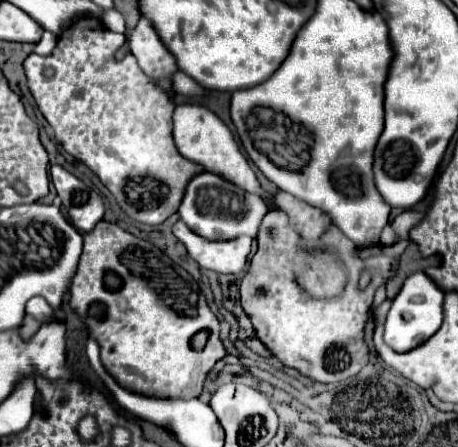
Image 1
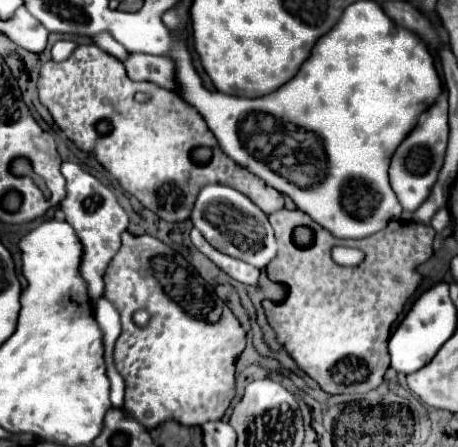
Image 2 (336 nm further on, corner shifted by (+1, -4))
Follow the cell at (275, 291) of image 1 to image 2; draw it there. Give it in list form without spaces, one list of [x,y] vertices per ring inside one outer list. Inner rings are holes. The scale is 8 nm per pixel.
[[[280,209],[270,215],[270,223],[274,227],[276,239],[278,239],[278,255],[276,259],[268,265],[266,273],[268,279],[280,285],[286,285],[286,299],[280,303],[264,301],[264,311],[268,315],[268,323],[274,327],[278,341],[286,347],[290,357],[298,363],[298,367],[310,375],[318,385],[330,393],[330,395],[340,395],[340,393],[368,393],[384,381],[384,373],[390,367],[390,355],[388,355],[388,339],[390,339],[390,329],[392,323],[398,319],[402,313],[406,301],[414,295],[416,287],[422,283],[422,275],[416,273],[416,267],[432,257],[432,241],[434,241],[434,229],[430,225],[422,223],[412,223],[412,221],[390,221],[386,229],[380,233],[374,233],[364,239],[336,239],[314,223],[306,213],[294,209]],[[334,245],[346,245],[346,247],[356,247],[364,251],[364,261],[356,267],[340,267],[332,261],[332,247]],[[346,357],[360,357],[368,359],[368,379],[362,383],[354,385],[342,385],[334,383],[332,379],[332,367],[346,359]]]

